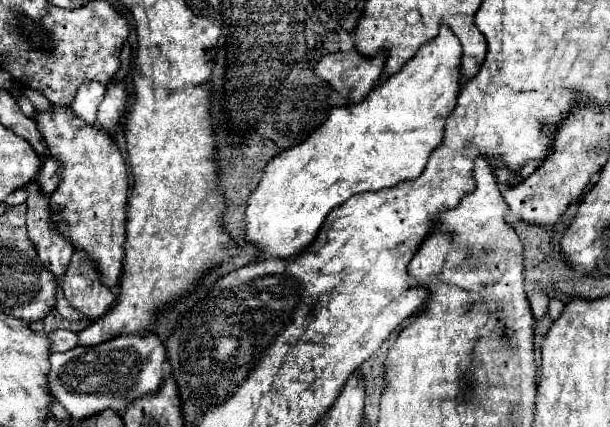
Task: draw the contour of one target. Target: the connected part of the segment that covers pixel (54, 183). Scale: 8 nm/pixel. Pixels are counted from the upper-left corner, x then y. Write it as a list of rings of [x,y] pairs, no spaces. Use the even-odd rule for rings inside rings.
[[[47,158],[45,160],[45,164],[43,164],[43,168],[41,168],[41,172],[39,172],[39,176],[37,176],[37,184],[39,186],[43,186],[43,192],[47,192],[47,194],[51,194],[51,192],[55,192],[57,190],[57,186],[59,186],[59,180],[61,180],[61,164],[55,160],[55,158]]]

